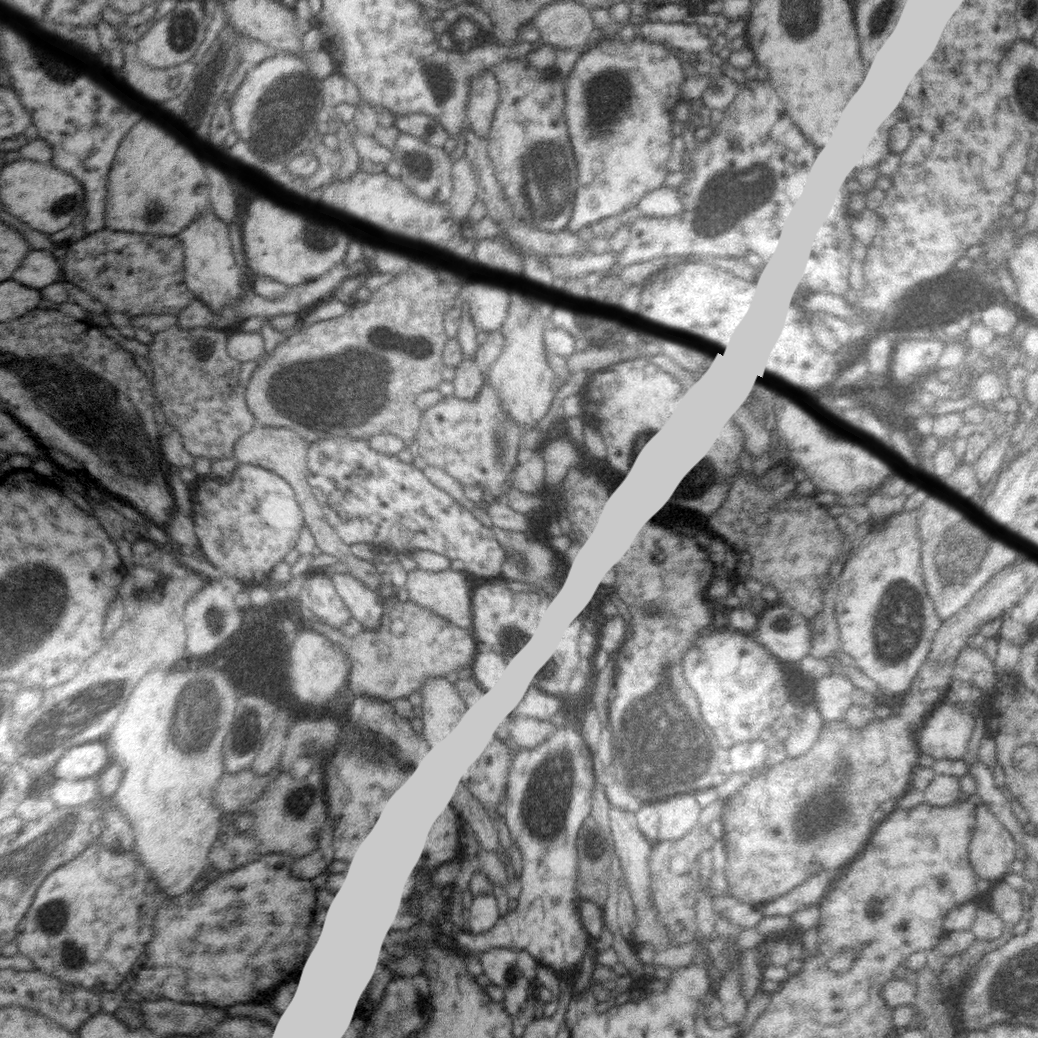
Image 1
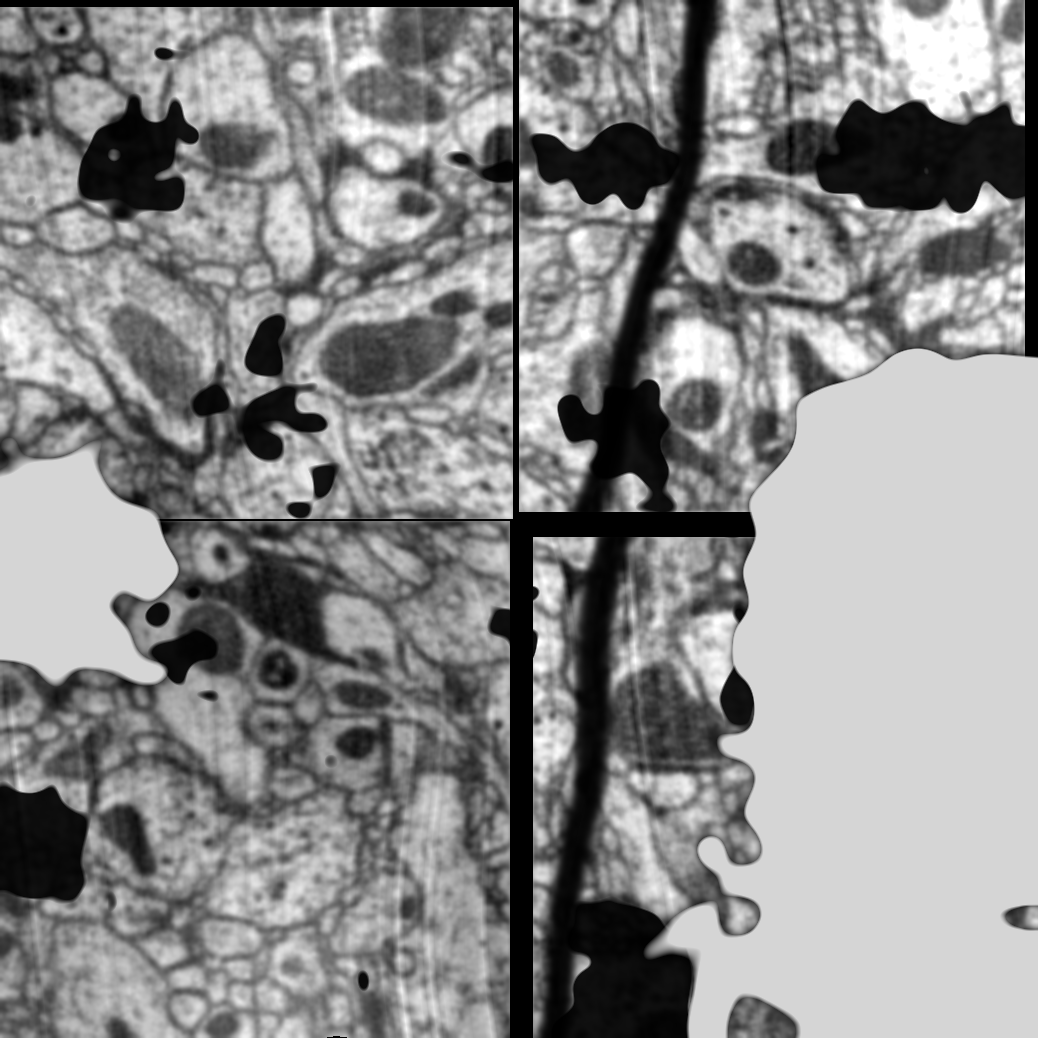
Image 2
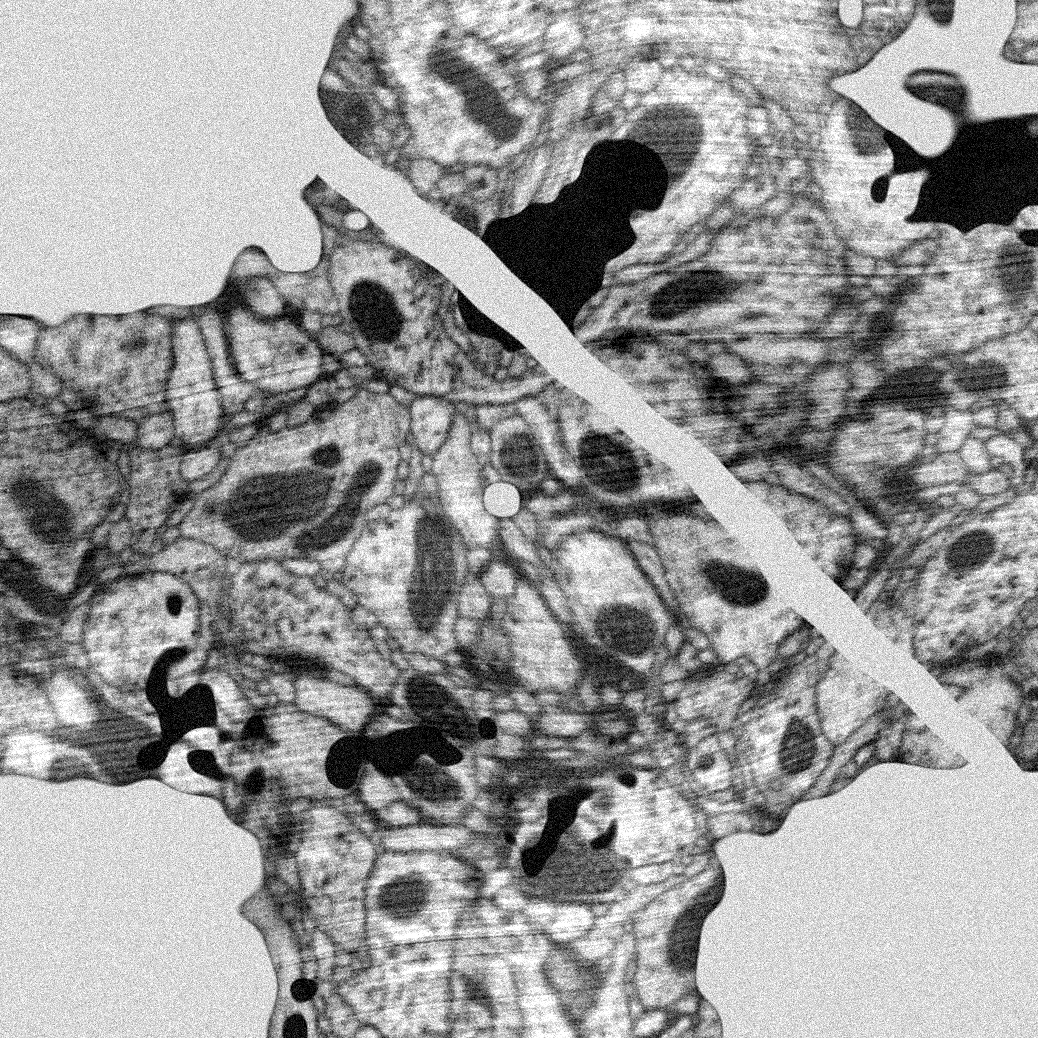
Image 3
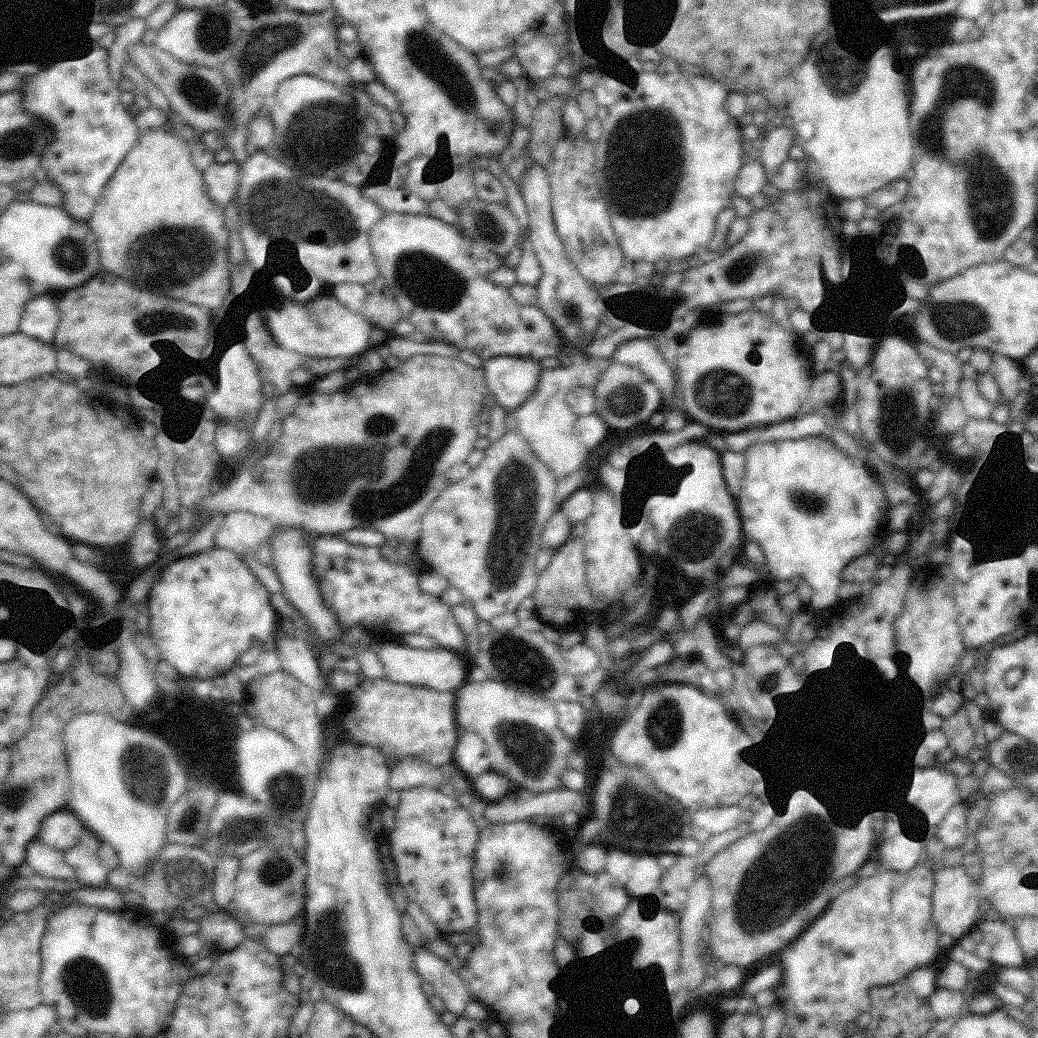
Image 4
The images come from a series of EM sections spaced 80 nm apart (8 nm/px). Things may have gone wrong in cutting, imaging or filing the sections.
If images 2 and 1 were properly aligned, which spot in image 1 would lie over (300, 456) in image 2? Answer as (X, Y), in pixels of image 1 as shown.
(267, 498)

